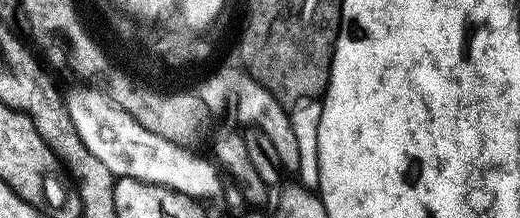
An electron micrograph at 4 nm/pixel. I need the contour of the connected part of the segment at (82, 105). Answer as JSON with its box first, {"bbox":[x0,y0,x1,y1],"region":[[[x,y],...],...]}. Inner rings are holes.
{"bbox":[63,84,224,200],"region":[[[74,84],[69,91],[65,91],[63,100],[85,147],[99,157],[116,178],[139,179],[199,200],[208,200],[212,192],[216,192],[216,186],[224,186],[219,167],[212,160],[211,163],[198,158],[187,147],[172,144],[170,140],[149,132],[115,105],[105,91],[98,98],[82,98],[82,84]]]}

